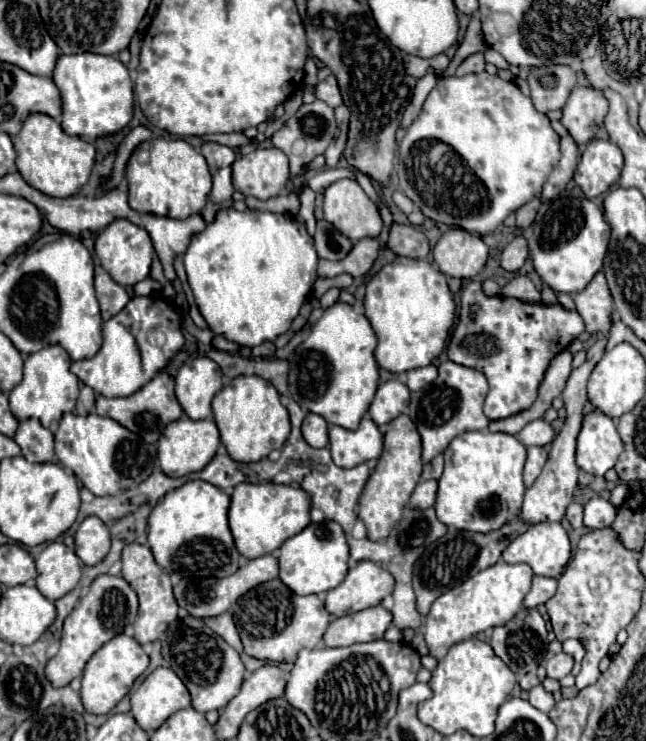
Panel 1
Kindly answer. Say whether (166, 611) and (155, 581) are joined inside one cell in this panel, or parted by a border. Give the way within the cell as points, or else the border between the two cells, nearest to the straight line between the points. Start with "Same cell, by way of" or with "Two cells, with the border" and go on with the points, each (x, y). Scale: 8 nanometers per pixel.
Same cell, by way of (154, 600)

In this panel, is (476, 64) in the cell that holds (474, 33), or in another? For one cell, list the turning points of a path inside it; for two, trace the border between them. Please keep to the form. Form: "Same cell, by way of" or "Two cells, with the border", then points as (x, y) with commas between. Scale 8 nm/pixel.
Two cells, with the border (455, 76), (456, 69), (460, 66), (460, 63), (464, 61), (464, 59), (467, 59), (470, 55), (475, 55), (479, 52), (484, 52)

